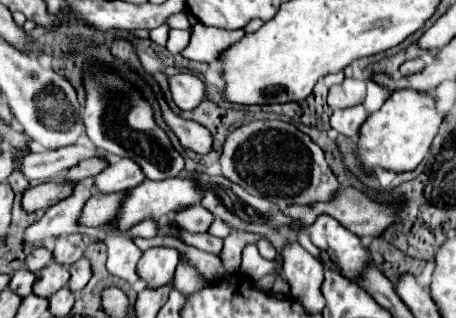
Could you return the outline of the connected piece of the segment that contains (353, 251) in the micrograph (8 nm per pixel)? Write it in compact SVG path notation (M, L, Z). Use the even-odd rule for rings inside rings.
M318 215L316 221L306 227L306 231L318 249L324 247L324 251L328 251L328 255L332 255L332 259L344 267L344 277L356 275L356 267L360 267L364 259L370 259L360 243L360 237L330 215Z

